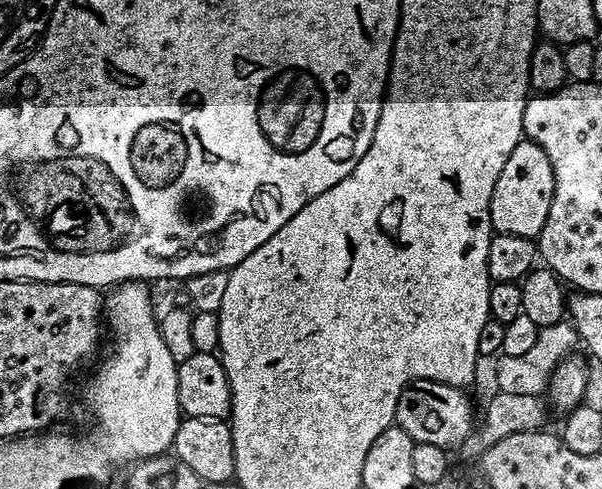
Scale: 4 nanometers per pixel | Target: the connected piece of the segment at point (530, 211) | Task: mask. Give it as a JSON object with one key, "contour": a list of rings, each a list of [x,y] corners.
{"contour":[[[520,140],[518,146],[514,146],[514,154],[506,158],[506,166],[502,166],[494,182],[490,198],[493,233],[539,237],[546,222],[546,214],[550,214],[550,202],[553,198],[554,170],[550,166],[550,158],[546,158],[546,152],[533,140]]]}

